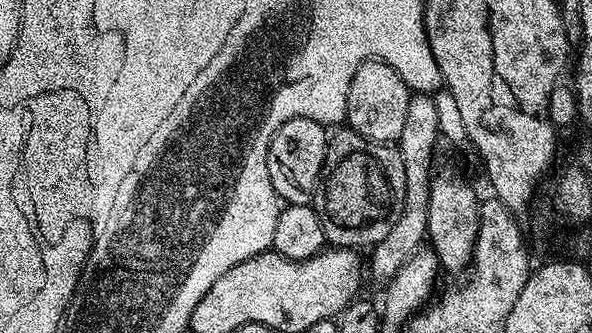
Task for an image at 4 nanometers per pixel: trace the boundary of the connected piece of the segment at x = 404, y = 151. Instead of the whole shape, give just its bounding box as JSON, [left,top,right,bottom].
[369,93,441,283]

